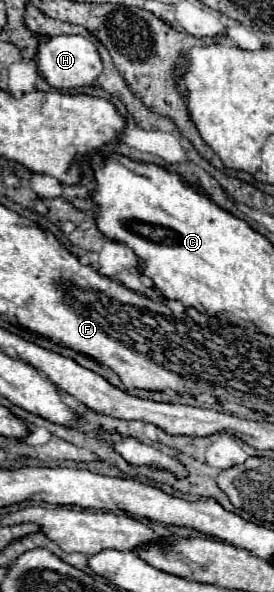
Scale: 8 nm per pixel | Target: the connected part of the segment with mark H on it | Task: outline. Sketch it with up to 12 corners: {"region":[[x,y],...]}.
{"region":[[45,37],[37,67],[51,87],[93,85],[103,71],[85,37]]}

